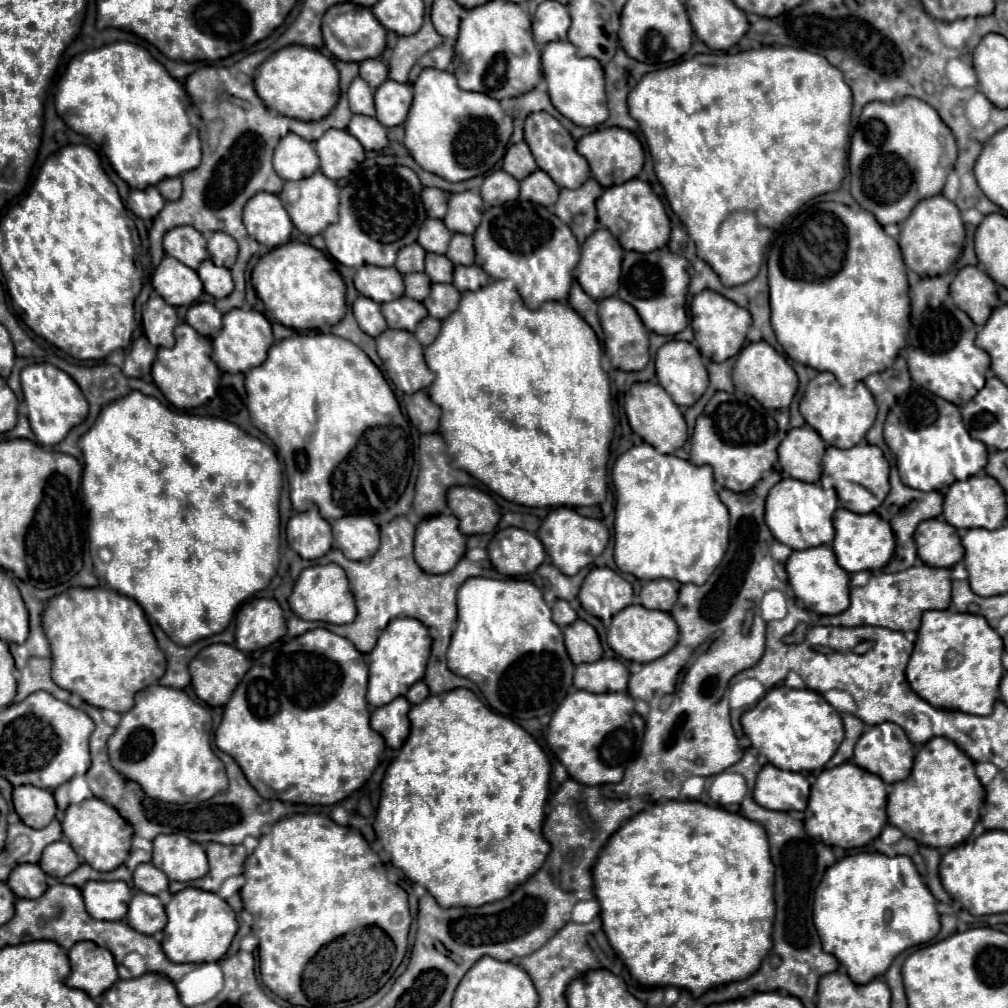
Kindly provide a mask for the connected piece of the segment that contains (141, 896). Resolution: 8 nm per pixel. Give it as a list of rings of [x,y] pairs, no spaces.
[[[136,893],[130,901],[130,909],[126,915],[126,921],[132,929],[138,933],[154,935],[156,931],[162,931],[166,925],[166,913],[164,905],[156,895],[148,893]]]

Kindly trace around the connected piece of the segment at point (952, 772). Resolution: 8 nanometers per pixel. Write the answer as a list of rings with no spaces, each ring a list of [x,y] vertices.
[[[934,737],[922,745],[910,777],[894,783],[892,789],[888,795],[888,821],[906,837],[936,849],[950,849],[962,843],[972,833],[984,801],[984,787],[974,773],[974,761],[944,737]]]

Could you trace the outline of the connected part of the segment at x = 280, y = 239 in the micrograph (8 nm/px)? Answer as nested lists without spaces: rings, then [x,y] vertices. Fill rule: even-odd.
[[[256,193],[244,207],[244,225],[248,235],[268,249],[288,243],[292,221],[274,193]]]

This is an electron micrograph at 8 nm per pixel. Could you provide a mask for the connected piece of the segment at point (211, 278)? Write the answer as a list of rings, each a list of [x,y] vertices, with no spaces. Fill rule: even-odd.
[[[210,259],[202,261],[202,265],[198,267],[198,277],[204,283],[204,291],[210,293],[214,299],[224,299],[234,289],[230,271],[226,267],[214,265]]]

